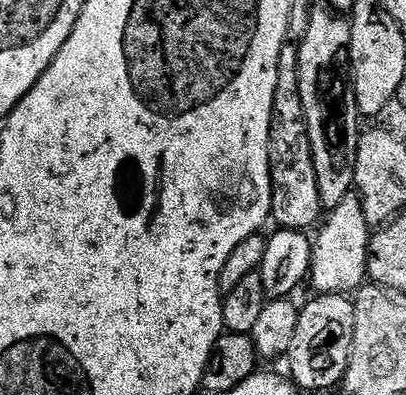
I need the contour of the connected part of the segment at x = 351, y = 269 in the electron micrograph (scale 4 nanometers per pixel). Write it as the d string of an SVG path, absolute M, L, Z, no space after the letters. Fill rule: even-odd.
M354 193L345 196L341 204L318 227L311 248L309 286L320 294L350 295L368 281L367 250L371 247L373 227L367 223L363 199ZM331 218L331 219L329 219ZM328 221L328 222L327 222ZM327 222L327 223L326 223Z

